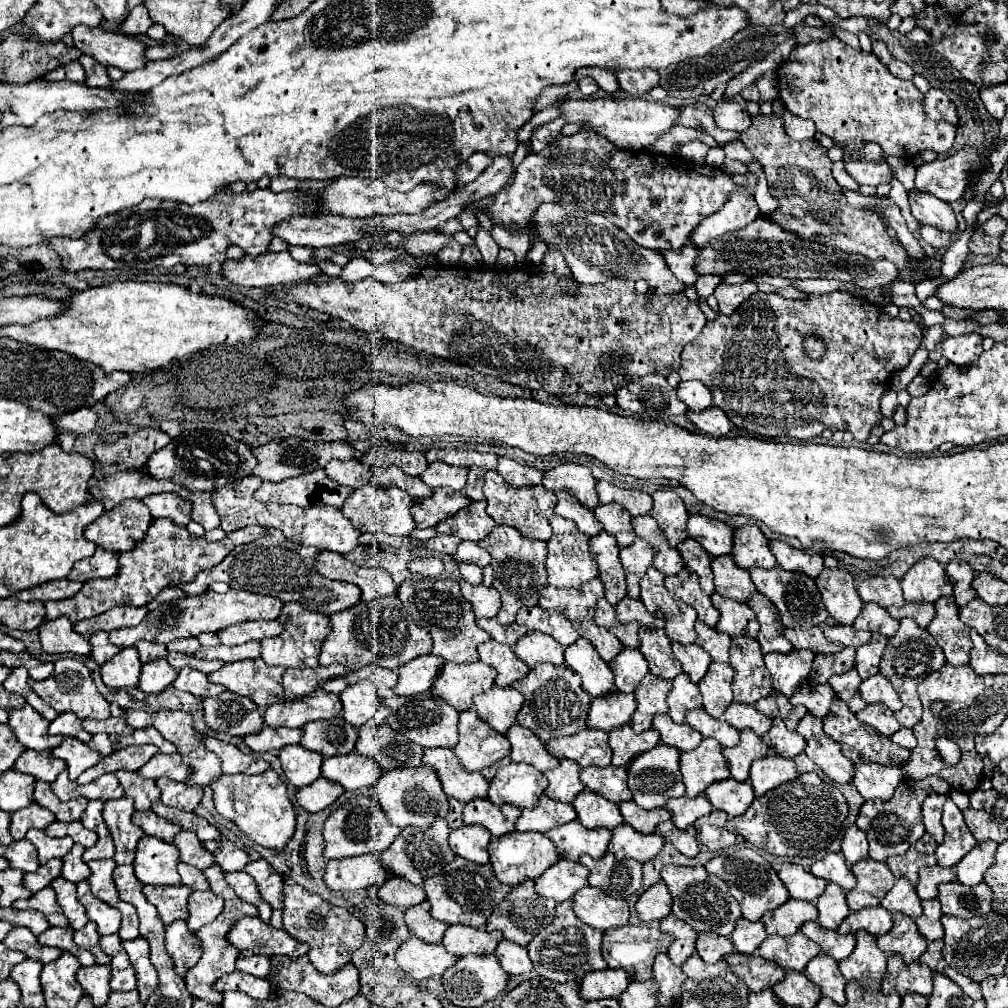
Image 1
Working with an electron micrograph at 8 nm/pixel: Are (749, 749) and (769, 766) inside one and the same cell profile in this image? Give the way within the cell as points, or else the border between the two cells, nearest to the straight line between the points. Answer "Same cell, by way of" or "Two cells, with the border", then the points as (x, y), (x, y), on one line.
Two cells, with the border (748, 781), (752, 763), (754, 761), (757, 761), (758, 759), (763, 759), (764, 757), (768, 756)

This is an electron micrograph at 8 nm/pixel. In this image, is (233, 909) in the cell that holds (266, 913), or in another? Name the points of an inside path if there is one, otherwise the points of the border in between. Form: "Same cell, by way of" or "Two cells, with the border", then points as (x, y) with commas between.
Two cells, with the border (225, 872), (224, 879), (226, 883), (234, 889), (238, 897), (241, 897), (246, 903), (254, 905), (259, 911), (259, 916)

